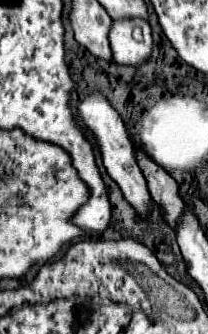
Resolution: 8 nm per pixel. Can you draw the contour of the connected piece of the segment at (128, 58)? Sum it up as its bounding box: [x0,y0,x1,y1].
[111,19,153,67]

